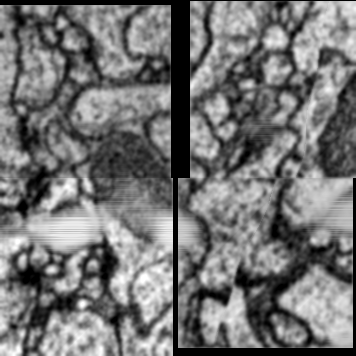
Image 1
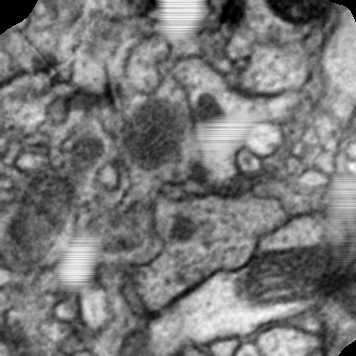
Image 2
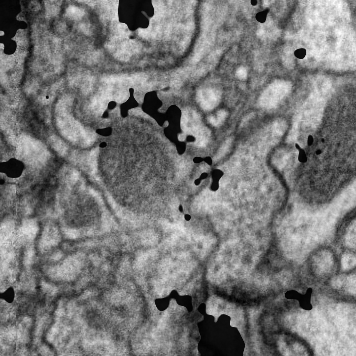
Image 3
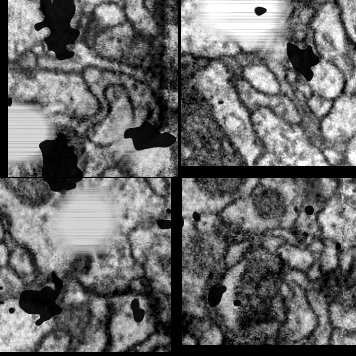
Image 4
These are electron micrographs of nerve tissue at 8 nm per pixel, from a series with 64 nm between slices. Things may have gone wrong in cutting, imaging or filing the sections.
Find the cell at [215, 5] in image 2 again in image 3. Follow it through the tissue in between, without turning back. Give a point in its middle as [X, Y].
[73, 13]

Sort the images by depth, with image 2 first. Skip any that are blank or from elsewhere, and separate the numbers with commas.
2, 4, 3, 1

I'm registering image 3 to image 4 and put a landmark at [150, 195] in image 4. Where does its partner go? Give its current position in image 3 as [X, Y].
[197, 200]

